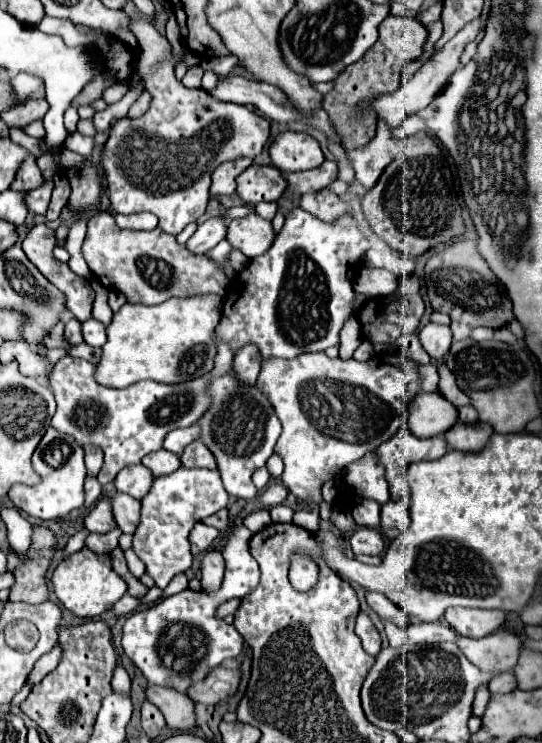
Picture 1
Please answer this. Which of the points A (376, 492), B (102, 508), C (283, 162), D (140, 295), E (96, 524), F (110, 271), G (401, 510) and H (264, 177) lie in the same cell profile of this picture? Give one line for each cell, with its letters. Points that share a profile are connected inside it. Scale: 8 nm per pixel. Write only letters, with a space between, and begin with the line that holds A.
A
B E
C
D F
G
H

